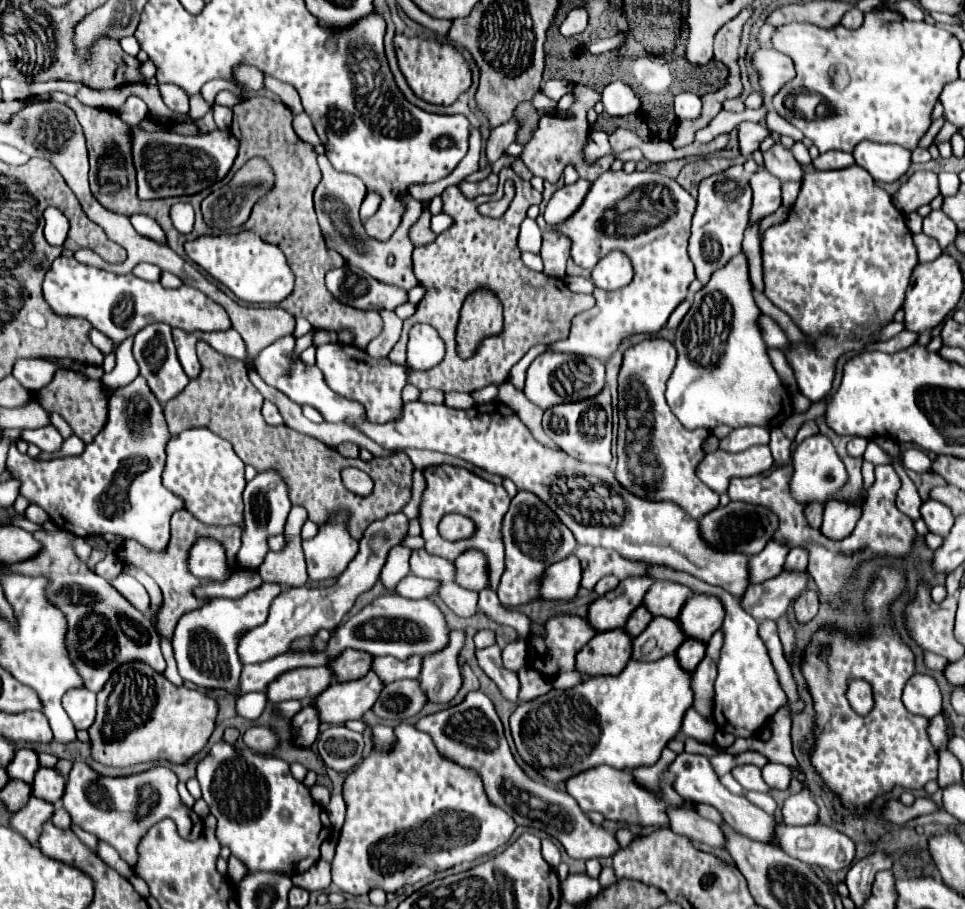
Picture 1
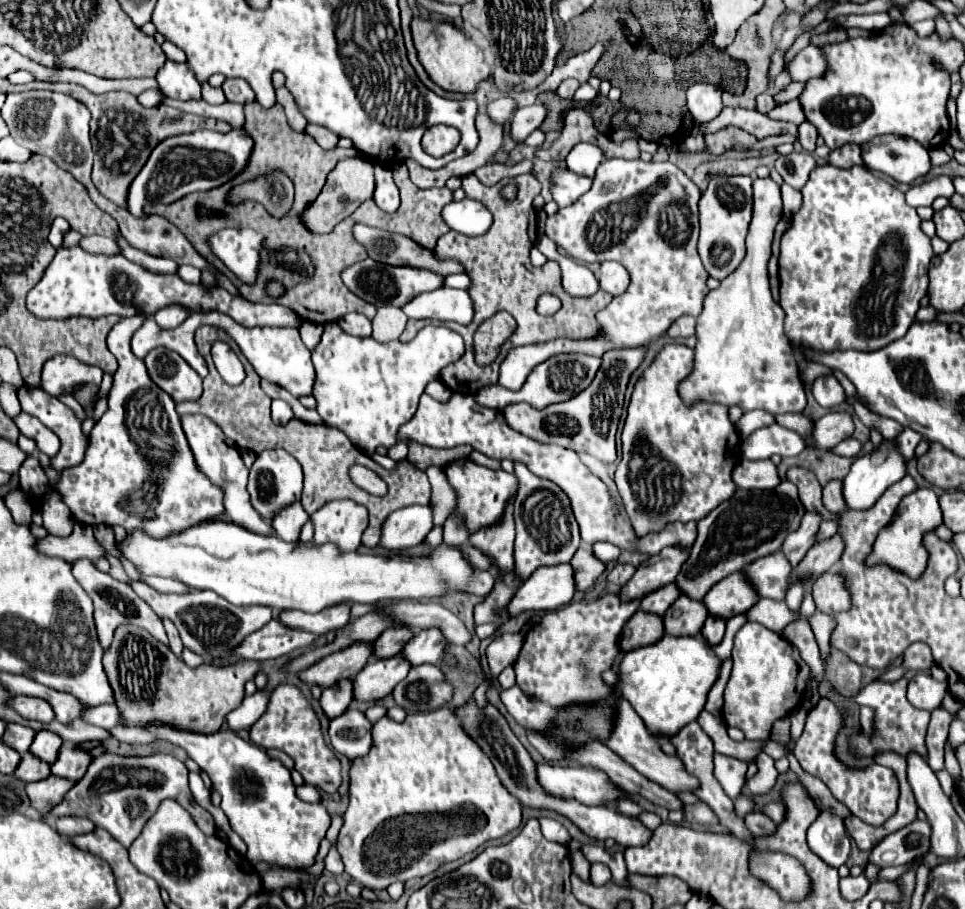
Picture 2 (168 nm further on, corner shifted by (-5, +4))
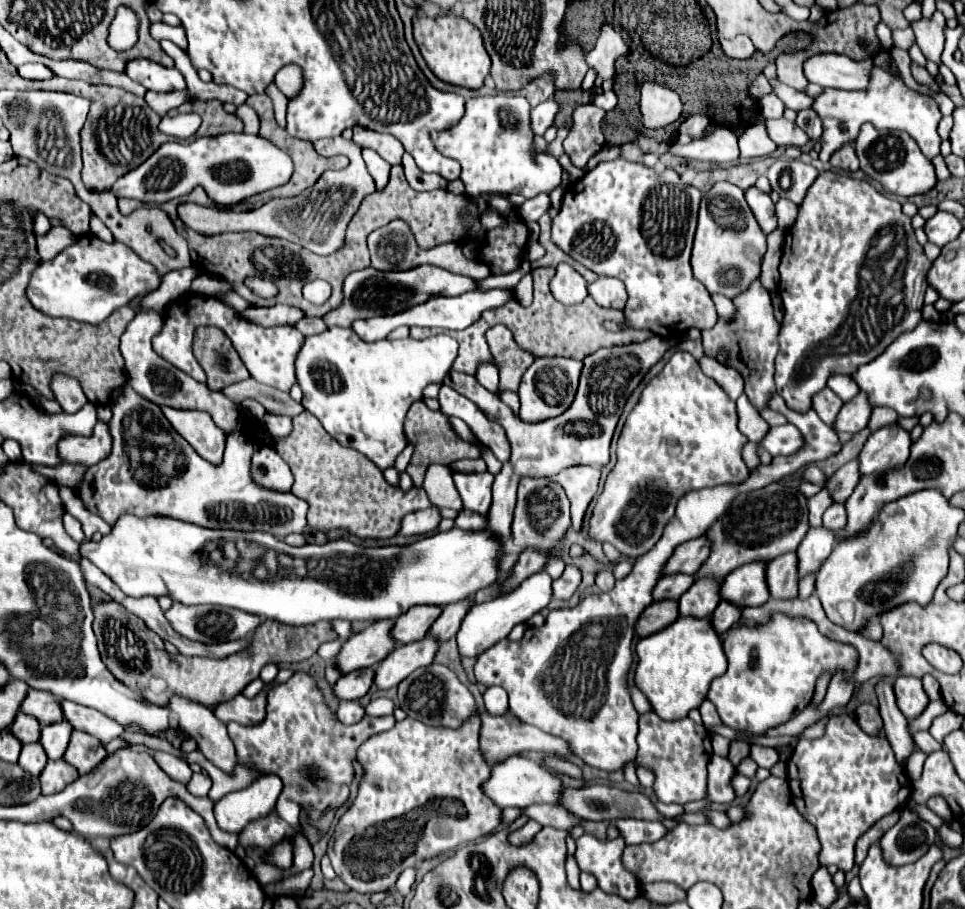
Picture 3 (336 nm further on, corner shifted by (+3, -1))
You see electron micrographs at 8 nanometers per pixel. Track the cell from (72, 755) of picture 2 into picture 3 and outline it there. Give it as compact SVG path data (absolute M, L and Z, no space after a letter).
M73 731L67 751L63 755L63 759L77 769L79 775L89 773L95 765L99 765L99 761L103 761L105 757L105 749L99 741L95 741L95 737L87 737L87 733L79 733Z

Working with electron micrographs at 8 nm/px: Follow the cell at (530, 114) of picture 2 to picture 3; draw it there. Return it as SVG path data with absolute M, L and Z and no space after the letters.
M547 99L537 107L531 107L531 131L535 135L543 135L553 125L557 111L559 111L559 105L553 99Z

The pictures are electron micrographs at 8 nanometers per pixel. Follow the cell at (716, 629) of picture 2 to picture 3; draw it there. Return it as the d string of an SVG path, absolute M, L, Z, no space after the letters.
M721 601L717 605L717 609L711 613L711 625L713 629L717 631L717 635L723 635L725 631L729 631L729 627L739 621L739 607L727 603L727 601Z

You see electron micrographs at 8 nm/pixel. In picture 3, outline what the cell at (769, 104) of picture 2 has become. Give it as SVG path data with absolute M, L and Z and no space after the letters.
M775 93L765 95L765 97L759 101L759 105L761 105L761 113L765 115L765 119L777 119L777 117L783 115L783 109L785 109L783 101L781 101Z

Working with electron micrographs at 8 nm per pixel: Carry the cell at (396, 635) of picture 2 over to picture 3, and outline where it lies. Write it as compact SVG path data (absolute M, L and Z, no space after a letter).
M417 605L409 613L403 613L403 617L395 619L395 625L391 629L391 639L397 645L407 645L423 639L427 635L427 629L439 617L441 607L433 605Z

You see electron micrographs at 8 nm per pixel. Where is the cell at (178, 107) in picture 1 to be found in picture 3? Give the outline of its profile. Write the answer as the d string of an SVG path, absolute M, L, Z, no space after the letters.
M135 59L127 65L127 75L141 83L145 89L151 87L151 91L157 93L169 93L169 91L185 91L185 79L175 67L163 67L159 63L147 61L147 59Z

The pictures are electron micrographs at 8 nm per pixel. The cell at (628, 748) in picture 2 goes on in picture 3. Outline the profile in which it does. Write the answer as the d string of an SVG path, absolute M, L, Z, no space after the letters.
M775 393L775 397L771 397L771 409L783 413L789 423L793 423L801 435L805 445L787 457L773 457L771 465L759 465L749 477L747 481L743 481L743 485L721 485L715 489L703 489L703 491L695 491L695 493L687 493L687 497L683 497L677 505L675 517L673 521L669 521L663 537L653 545L651 551L647 551L643 557L639 557L633 565L633 571L621 579L615 581L615 587L609 593L595 593L585 597L577 607L573 609L557 609L551 611L545 619L545 623L541 627L529 627L525 631L525 635L519 641L499 641L499 645L493 645L491 649L487 649L485 653L479 655L477 663L475 663L475 679L483 685L501 685L507 693L509 693L509 711L519 717L521 721L535 725L547 733L555 733L559 737L563 737L571 749L575 749L575 755L597 769L603 771L623 771L627 763L637 765L637 719L639 713L635 711L631 697L627 693L627 675L629 675L629 667L633 663L633 627L635 621L639 619L639 615L645 611L647 605L653 603L651 599L651 589L655 587L655 583L659 581L659 571L663 569L663 563L667 561L667 557L671 557L673 549L679 543L685 543L689 539L701 537L703 529L707 529L707 525L711 525L711 521L715 521L715 517L723 515L727 509L727 503L733 501L733 497L741 491L751 491L751 489L761 489L767 483L779 481L785 475L793 475L797 469L805 467L807 463L813 461L821 461L827 457L833 457L841 451L841 441L837 437L837 433L825 425L817 413L813 409L799 413L793 411L785 405L785 401Z

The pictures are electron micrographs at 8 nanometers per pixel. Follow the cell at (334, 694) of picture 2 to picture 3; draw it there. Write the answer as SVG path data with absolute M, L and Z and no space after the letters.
M357 669L347 675L341 675L333 685L333 695L339 701L361 699L373 683L373 669Z

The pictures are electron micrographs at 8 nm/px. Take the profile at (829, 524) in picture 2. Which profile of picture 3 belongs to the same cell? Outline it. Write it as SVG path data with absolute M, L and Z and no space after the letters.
M833 503L825 515L823 515L823 527L831 529L831 531L839 531L843 529L843 525L847 523L847 515L845 515L845 505L839 505L839 503Z

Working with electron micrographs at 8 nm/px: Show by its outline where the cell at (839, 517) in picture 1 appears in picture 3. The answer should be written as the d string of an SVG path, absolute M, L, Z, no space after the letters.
M889 425L871 433L859 455L859 475L873 475L881 479L889 471L901 469L903 461L909 459L909 447L909 433L899 425Z

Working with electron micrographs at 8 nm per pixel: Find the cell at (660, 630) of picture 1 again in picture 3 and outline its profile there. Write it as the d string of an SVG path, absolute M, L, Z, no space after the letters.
M713 579L695 581L679 599L679 617L709 617L719 605L719 585Z

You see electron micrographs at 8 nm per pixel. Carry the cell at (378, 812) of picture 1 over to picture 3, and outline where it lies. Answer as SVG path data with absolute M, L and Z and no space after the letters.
M479 713L471 715L457 729L433 727L405 717L393 729L369 737L357 749L357 761L363 767L359 791L339 819L327 849L331 865L345 885L357 893L385 893L405 869L457 849L463 843L487 837L499 829L503 819L501 807L483 793L483 783L491 777L491 767L479 749L479 729Z

